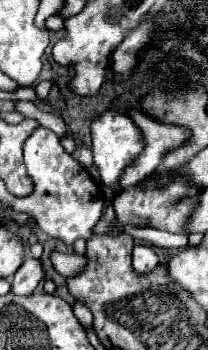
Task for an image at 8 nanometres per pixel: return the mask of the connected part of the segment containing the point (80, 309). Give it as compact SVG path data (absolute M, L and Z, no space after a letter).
M76 302L73 305L73 312L84 328L88 329L93 326L93 315L85 304Z

